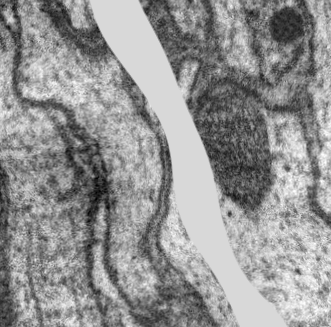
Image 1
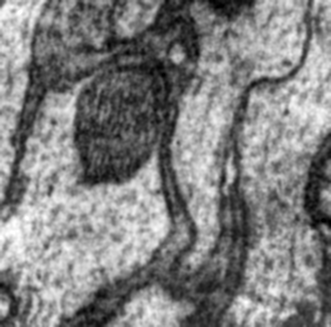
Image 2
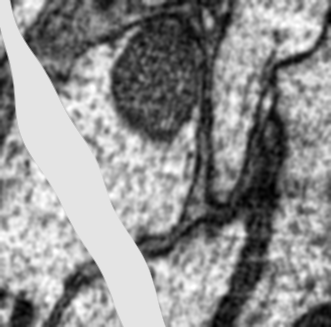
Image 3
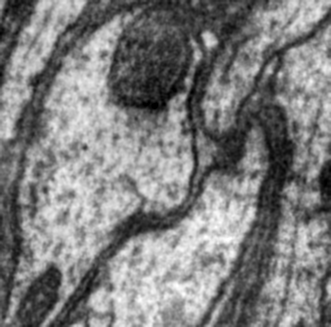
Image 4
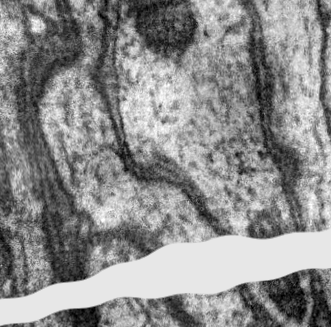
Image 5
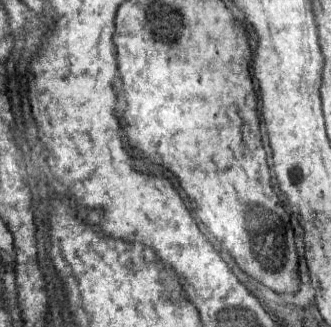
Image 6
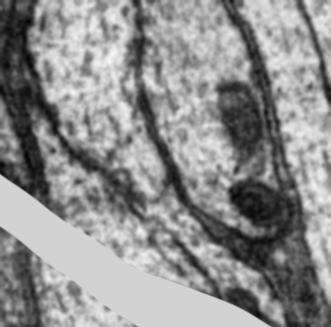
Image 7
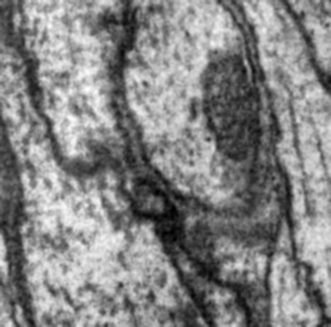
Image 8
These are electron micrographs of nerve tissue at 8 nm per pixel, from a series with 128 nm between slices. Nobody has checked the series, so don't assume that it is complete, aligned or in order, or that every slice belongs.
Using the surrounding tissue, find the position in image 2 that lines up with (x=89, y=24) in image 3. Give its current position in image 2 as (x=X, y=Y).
(x=78, y=28)

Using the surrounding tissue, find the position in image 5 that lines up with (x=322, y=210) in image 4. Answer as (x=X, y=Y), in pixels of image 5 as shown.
(x=6, y=203)

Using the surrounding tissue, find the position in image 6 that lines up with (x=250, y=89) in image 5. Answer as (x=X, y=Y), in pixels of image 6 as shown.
(x=256, y=109)

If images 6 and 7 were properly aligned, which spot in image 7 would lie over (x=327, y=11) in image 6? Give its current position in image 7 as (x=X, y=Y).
(x=330, y=4)

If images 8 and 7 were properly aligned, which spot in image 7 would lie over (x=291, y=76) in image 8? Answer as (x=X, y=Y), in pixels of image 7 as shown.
(x=296, y=68)

